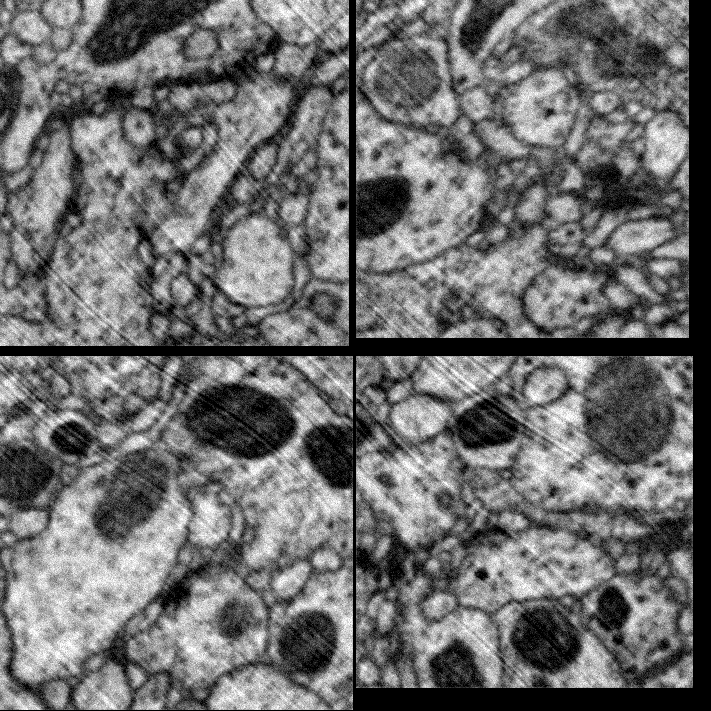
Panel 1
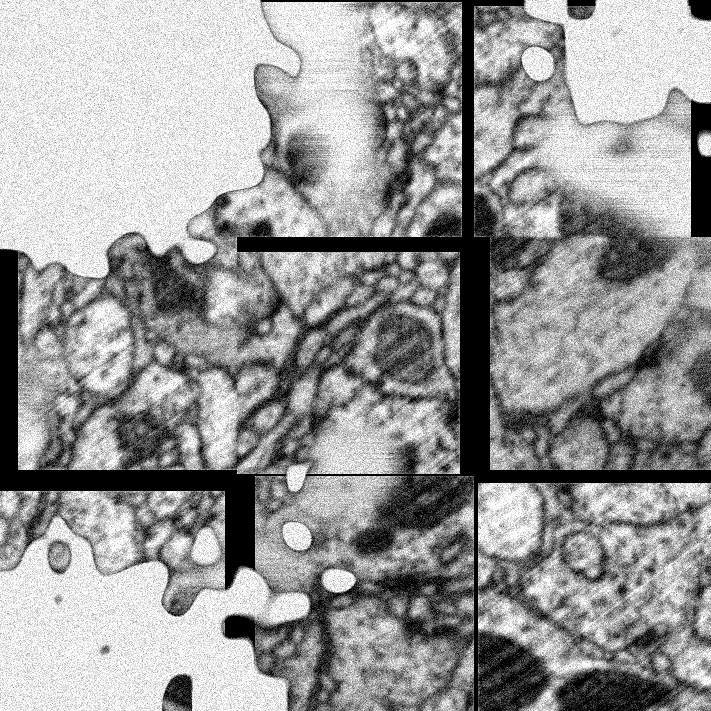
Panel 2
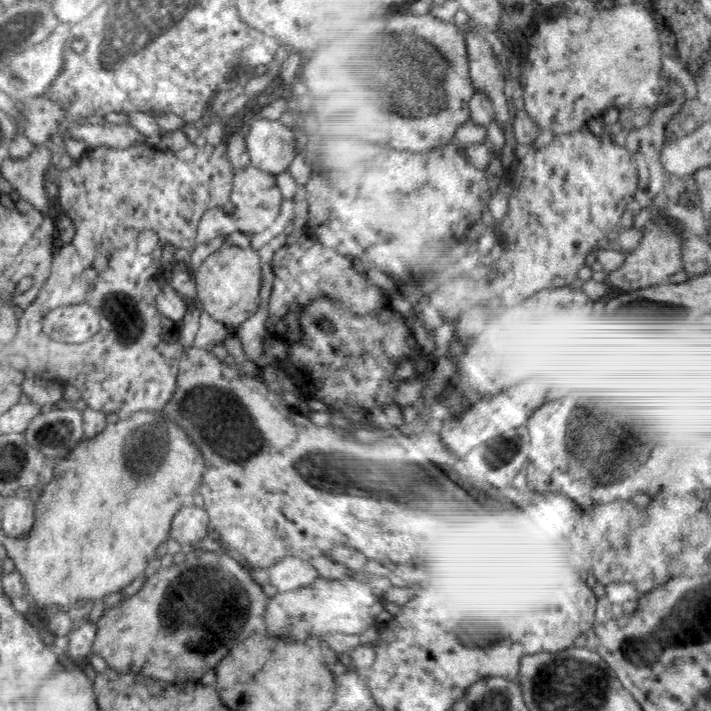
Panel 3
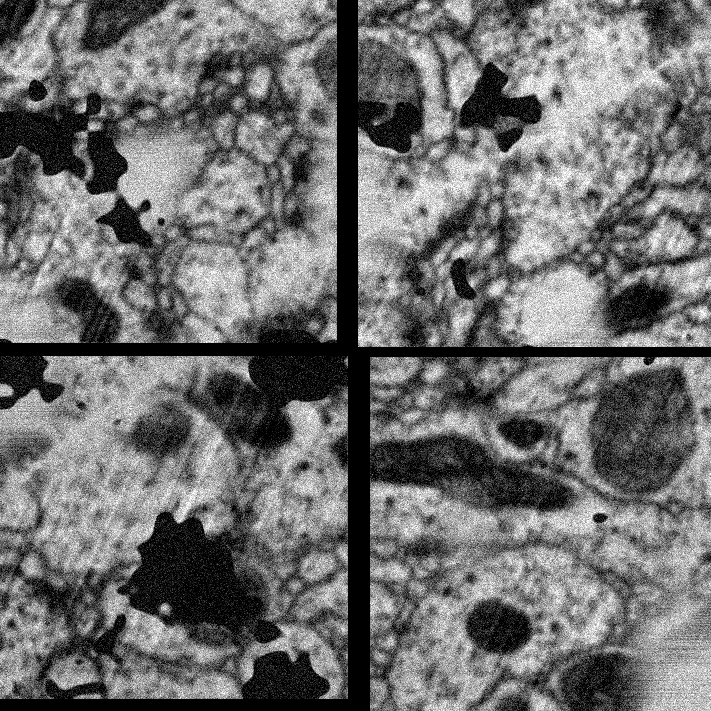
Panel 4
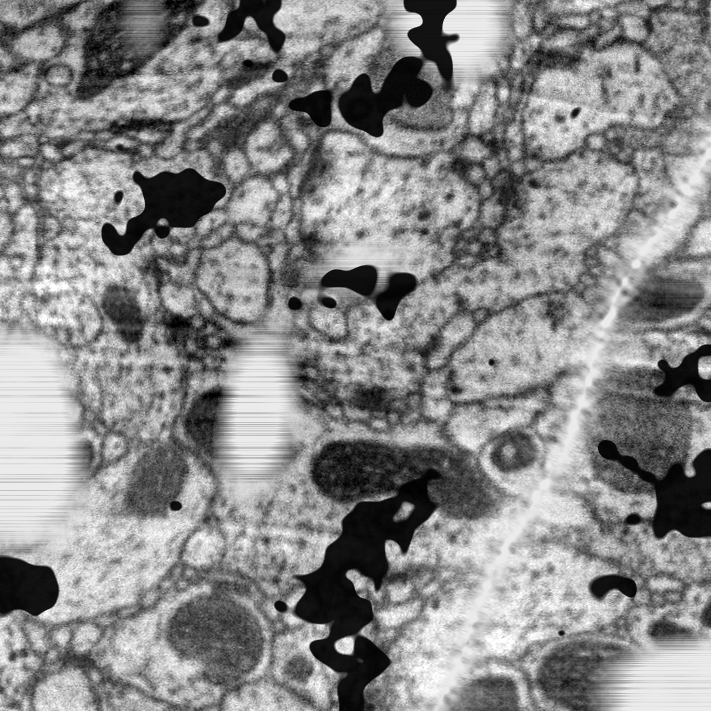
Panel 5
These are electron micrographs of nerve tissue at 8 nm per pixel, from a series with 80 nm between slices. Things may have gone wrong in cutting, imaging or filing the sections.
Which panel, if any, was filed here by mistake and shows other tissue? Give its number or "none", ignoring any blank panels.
none

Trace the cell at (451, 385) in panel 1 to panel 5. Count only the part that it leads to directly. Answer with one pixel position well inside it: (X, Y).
(521, 350)

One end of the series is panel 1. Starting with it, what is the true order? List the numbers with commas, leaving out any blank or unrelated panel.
1, 2, 5, 3, 4

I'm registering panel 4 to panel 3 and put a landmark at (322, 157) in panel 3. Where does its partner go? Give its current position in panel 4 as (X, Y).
(303, 151)

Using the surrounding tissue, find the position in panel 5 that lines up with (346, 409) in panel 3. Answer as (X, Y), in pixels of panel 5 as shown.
(361, 399)

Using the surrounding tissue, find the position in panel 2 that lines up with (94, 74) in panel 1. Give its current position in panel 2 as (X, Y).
(356, 567)

